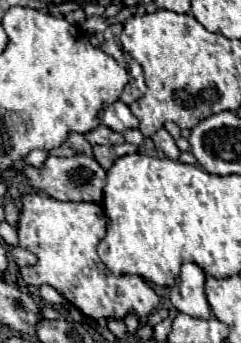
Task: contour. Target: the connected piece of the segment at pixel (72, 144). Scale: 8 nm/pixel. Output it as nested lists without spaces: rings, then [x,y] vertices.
[[[70,133],[68,139],[60,147],[50,151],[50,155],[56,155],[56,157],[72,157],[72,155],[78,155],[78,153],[92,155],[92,145],[80,133]]]

